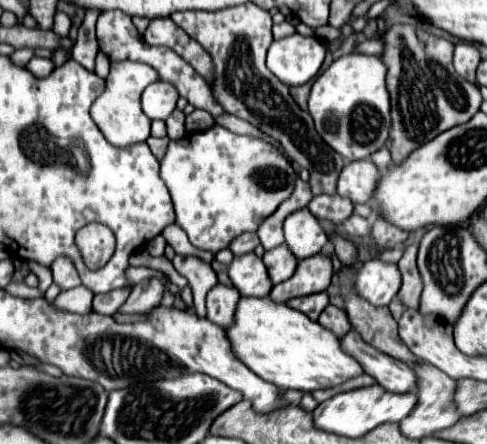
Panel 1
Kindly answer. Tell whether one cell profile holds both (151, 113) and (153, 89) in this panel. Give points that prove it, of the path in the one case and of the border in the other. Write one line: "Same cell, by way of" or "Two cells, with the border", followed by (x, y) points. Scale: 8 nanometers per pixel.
Same cell, by way of (153, 101)

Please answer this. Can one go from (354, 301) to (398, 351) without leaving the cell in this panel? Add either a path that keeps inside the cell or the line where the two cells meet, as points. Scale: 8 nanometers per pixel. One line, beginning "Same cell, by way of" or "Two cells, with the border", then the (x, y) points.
Same cell, by way of (380, 322)

